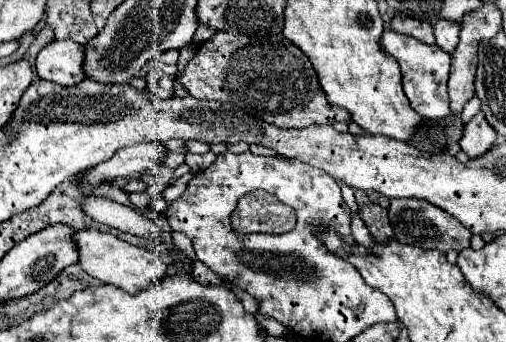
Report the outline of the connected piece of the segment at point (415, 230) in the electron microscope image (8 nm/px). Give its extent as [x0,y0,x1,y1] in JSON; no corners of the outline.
[388,198,472,252]

